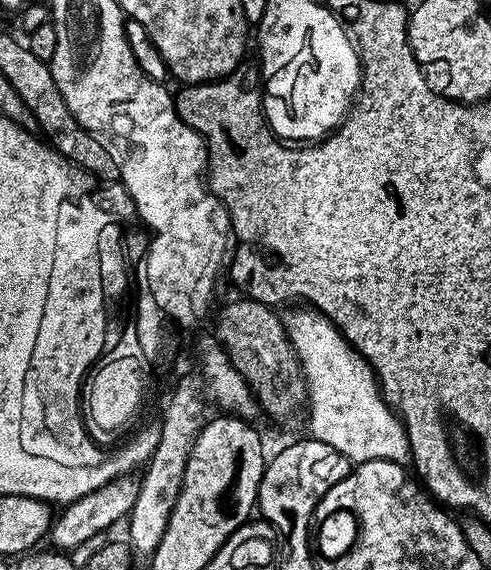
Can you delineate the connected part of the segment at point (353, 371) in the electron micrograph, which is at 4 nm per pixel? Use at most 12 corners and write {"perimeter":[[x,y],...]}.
{"perimeter":[[316,308],[283,316],[312,439],[408,465],[368,360]]}

